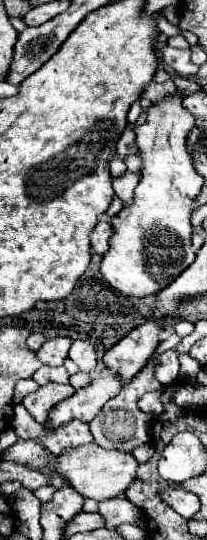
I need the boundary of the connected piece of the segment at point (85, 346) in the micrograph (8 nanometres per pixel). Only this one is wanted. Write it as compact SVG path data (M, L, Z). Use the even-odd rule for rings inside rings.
M73 341L69 357L79 365L81 371L91 371L97 365L95 347L89 341Z

